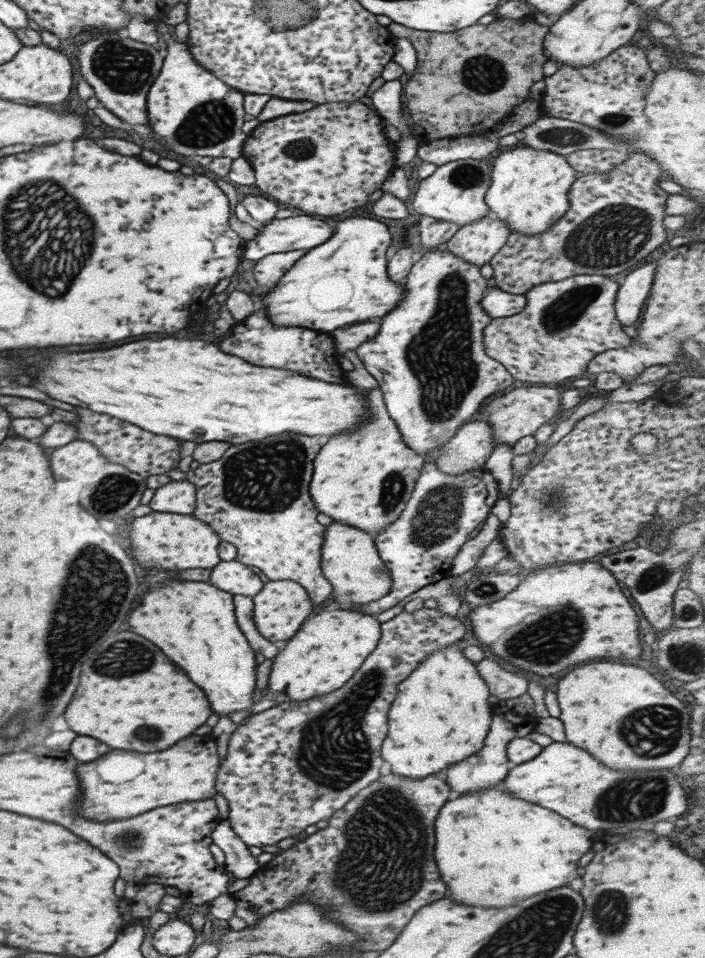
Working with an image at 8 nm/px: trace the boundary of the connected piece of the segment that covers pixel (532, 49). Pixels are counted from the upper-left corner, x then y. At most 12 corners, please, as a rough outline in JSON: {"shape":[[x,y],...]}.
{"shape":[[548,23],[393,30],[419,144],[483,135],[532,97]]}

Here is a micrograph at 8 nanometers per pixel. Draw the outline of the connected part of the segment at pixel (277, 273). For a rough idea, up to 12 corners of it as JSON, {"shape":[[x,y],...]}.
{"shape":[[305,250],[279,252],[257,260],[255,282],[267,292]]}

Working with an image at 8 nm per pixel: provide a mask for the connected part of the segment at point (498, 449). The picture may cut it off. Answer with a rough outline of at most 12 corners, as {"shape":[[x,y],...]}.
{"shape":[[495,444],[483,468],[497,482],[498,497],[510,491],[512,446]]}

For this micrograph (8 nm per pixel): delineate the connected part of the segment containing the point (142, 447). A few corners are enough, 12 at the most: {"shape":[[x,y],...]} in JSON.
{"shape":[[83,410],[77,440],[144,479],[179,464],[179,439]]}

